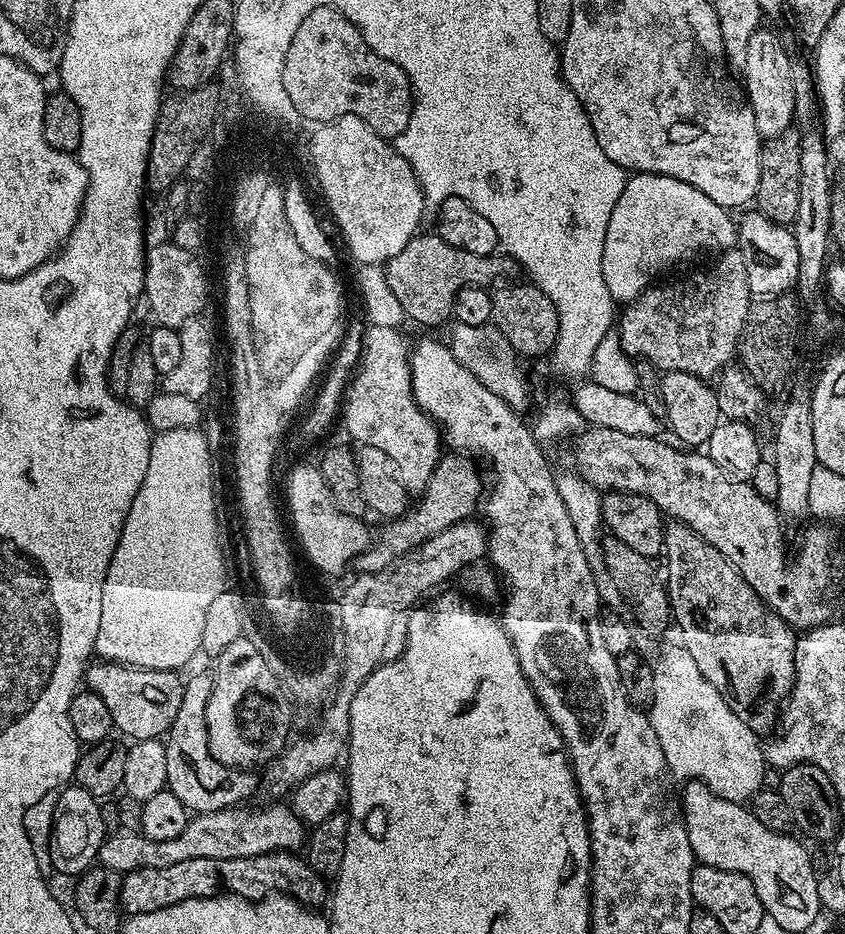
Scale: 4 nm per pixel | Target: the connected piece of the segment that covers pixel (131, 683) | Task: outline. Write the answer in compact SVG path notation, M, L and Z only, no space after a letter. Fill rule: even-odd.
M92 662L86 668L86 684L106 702L115 731L125 732L133 741L163 737L178 718L184 680L175 671L129 666L115 662Z

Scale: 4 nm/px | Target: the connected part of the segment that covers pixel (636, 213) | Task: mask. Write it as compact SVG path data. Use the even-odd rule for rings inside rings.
M637 172L624 181L624 189L614 202L614 214L610 214L610 226L606 228L606 242L602 250L602 278L606 278L606 288L613 301L640 298L643 291L659 277L659 272L667 270L679 260L688 260L699 252L721 254L735 249L738 244L738 224L729 209L718 206L714 198L706 198L702 190L682 182L678 178L660 176L657 172Z

